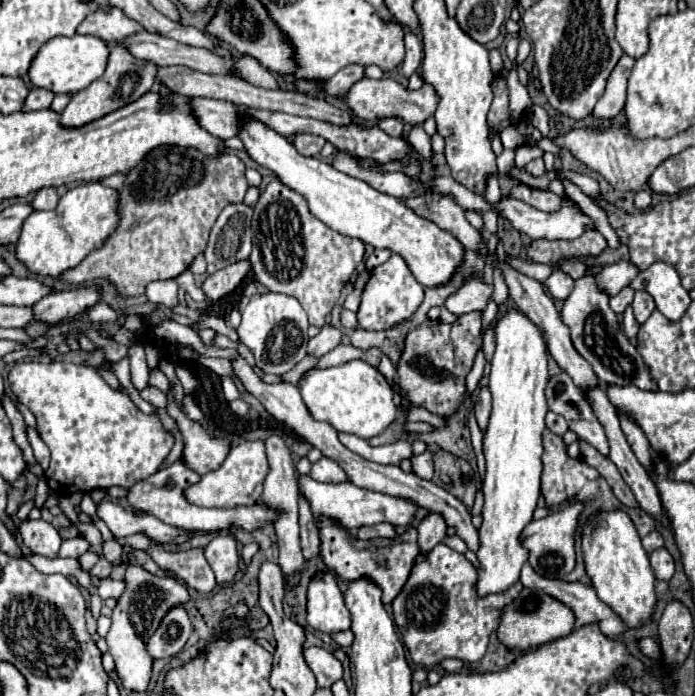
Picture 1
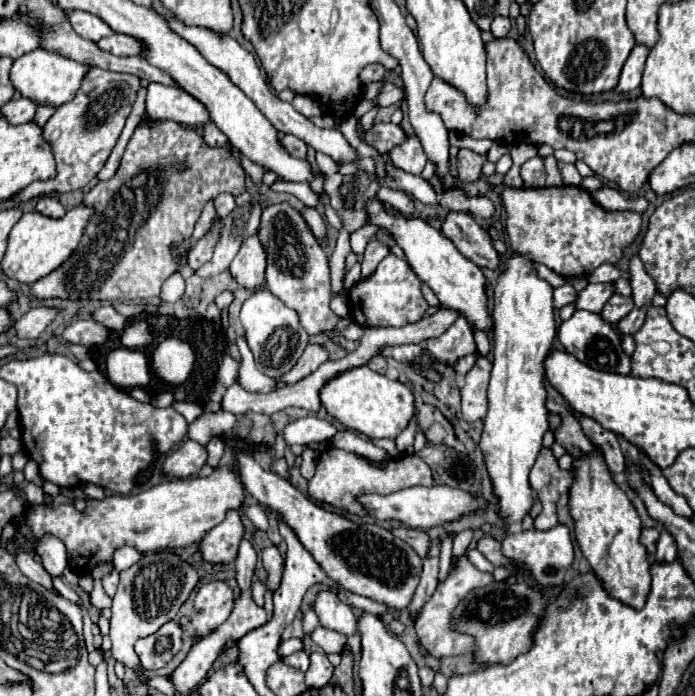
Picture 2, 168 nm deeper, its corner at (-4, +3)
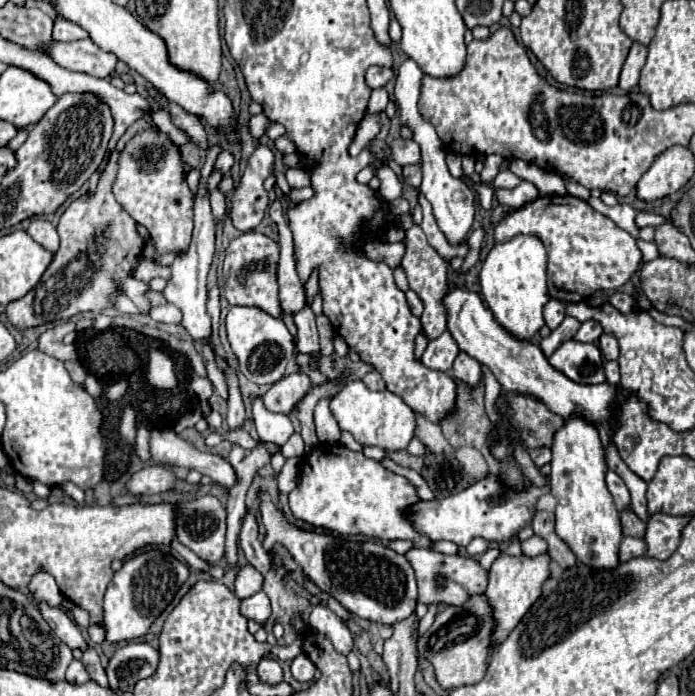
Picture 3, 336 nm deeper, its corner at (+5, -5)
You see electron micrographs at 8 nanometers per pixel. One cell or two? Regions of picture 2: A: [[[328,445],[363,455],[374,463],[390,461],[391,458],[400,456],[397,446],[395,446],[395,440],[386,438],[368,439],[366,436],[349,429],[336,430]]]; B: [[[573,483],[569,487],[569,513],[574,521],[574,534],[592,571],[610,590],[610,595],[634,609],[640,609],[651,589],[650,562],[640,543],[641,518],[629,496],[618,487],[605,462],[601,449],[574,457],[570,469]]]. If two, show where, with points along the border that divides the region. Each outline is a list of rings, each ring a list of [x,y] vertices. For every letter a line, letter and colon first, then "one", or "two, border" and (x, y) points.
A: two, border (368, 439), (376, 446), (384, 448), (392, 457)
B: one

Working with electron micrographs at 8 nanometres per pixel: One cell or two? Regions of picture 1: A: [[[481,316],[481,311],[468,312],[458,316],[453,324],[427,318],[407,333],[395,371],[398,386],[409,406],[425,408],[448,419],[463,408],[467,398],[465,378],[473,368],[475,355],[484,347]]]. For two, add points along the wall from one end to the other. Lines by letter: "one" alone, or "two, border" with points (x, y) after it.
A: one

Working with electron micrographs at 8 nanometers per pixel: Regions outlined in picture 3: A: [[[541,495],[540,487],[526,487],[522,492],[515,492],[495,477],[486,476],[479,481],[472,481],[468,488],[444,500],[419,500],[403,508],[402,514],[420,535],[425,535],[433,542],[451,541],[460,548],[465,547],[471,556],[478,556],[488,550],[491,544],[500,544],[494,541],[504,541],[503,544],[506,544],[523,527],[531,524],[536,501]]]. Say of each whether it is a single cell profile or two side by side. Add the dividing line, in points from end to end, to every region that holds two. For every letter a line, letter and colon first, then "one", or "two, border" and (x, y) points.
A: two, border (491, 543), (482, 536), (476, 536), (466, 547)

